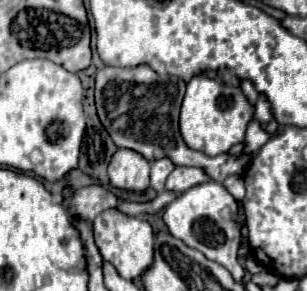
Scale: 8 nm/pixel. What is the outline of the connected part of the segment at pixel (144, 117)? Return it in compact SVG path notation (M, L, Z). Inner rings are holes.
M105 66L95 76L95 106L103 128L109 132L117 148L139 152L149 162L169 158L175 166L199 166L209 172L215 182L223 182L231 174L241 174L251 156L221 154L209 158L191 150L179 134L179 108L185 94L185 82L177 76L159 76L151 68L113 68ZM159 118L159 122L157 122Z

